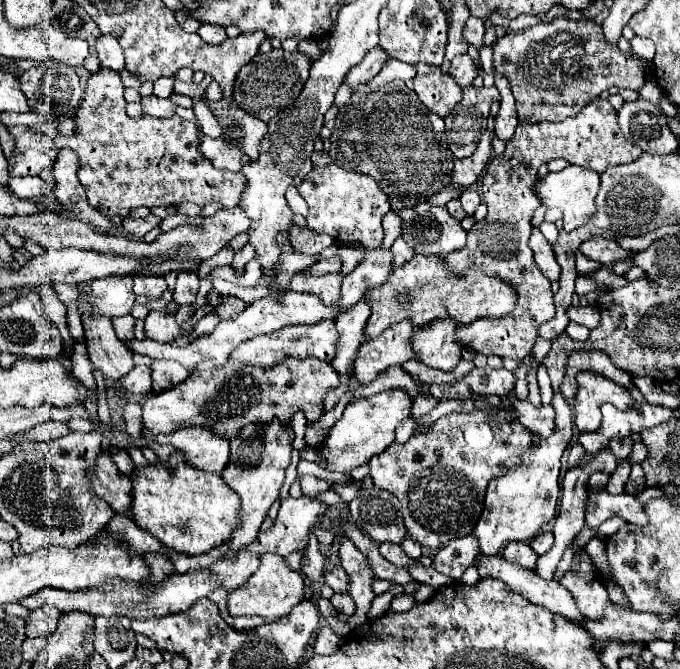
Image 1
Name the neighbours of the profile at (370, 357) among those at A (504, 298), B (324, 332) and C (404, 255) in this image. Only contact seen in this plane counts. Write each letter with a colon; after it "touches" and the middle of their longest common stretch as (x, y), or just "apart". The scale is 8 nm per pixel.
A: touches (391, 326)
B: apart
C: apart

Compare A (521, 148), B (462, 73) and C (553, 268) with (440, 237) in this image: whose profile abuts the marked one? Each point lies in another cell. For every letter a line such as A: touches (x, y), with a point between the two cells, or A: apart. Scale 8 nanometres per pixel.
A: touches (459, 249)
B: apart
C: apart

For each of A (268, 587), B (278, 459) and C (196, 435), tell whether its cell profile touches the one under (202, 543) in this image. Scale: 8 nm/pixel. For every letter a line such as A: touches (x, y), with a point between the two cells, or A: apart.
A: apart
B: touches (240, 503)
C: touches (195, 466)

